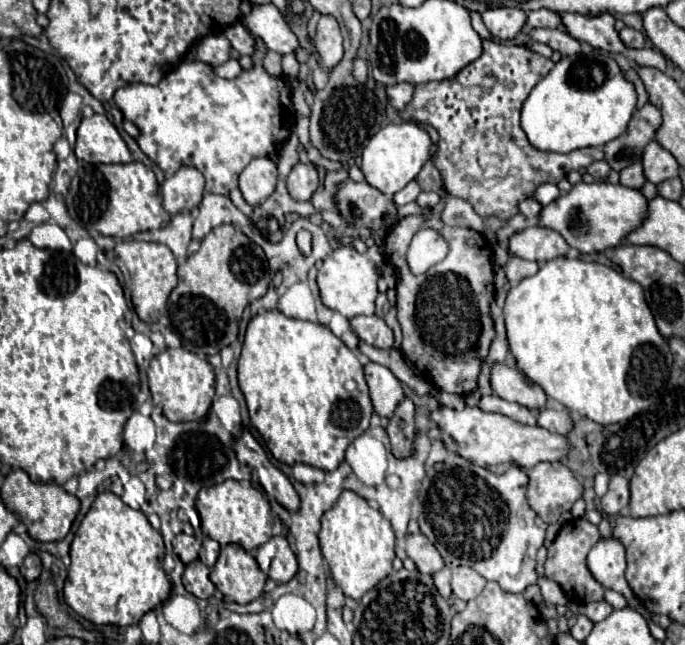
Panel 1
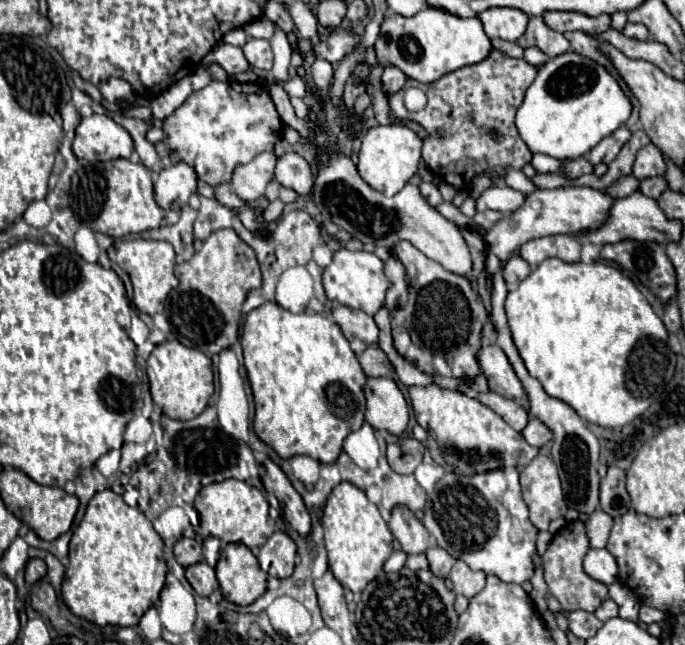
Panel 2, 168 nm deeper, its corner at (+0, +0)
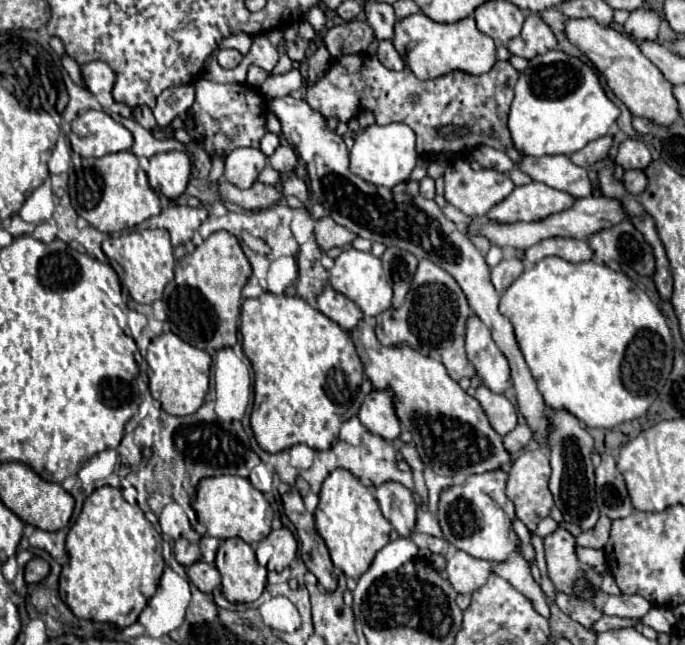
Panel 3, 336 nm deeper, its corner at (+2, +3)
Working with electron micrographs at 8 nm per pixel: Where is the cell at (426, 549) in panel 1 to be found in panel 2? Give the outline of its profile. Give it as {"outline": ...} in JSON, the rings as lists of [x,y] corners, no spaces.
{"outline":[[[393,506],[391,518],[389,518],[389,528],[391,528],[393,536],[401,542],[403,552],[407,552],[407,554],[419,554],[431,546],[431,536],[427,532],[427,528],[405,506]]]}

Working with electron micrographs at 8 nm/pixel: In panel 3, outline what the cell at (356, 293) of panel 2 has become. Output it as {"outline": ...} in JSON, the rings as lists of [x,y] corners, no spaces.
{"outline":[[[357,249],[343,251],[335,259],[335,267],[329,271],[329,285],[335,291],[339,291],[341,295],[345,295],[347,299],[351,299],[353,303],[357,303],[357,307],[367,317],[375,317],[381,311],[385,311],[385,309],[391,307],[393,289],[391,289],[391,285],[385,279],[381,259],[377,259],[373,253],[363,253],[363,251],[357,251]]]}

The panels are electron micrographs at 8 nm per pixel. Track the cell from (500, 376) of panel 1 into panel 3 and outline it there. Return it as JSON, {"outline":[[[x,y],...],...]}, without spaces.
{"outline":[[[477,315],[467,319],[465,349],[485,387],[489,387],[495,393],[505,393],[513,385],[507,359],[497,349],[489,329],[479,321]]]}

